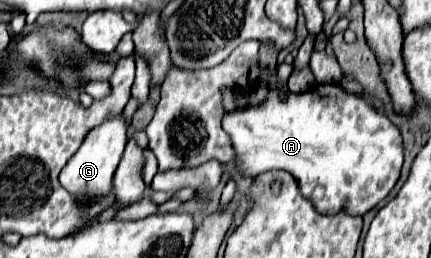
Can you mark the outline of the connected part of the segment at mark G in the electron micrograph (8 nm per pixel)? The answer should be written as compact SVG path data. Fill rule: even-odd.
M116 114L116 116L108 116L100 126L92 128L88 132L88 136L84 138L82 146L78 148L78 152L68 160L68 164L62 168L60 172L60 184L72 192L72 194L96 194L96 196L104 196L112 190L112 178L116 172L116 166L122 158L124 146L128 142L126 136L126 120L124 114Z

